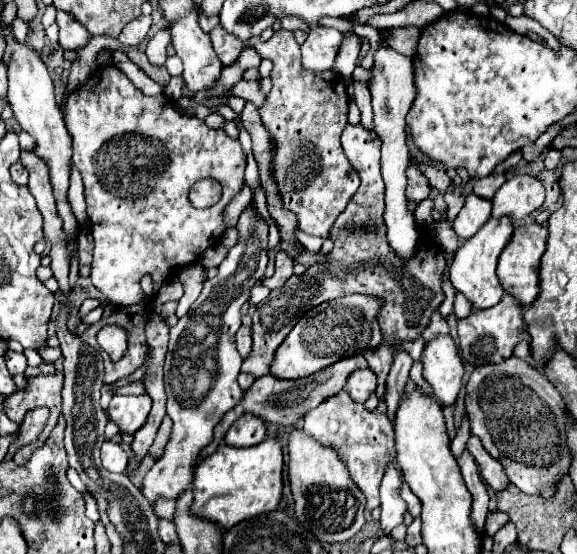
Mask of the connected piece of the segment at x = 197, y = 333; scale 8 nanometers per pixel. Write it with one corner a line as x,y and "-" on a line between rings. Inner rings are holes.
246,205
236,229
238,243
220,263
218,275
204,283
204,291
190,307
188,315
180,317
170,329
170,345
164,361
164,387
168,397
166,413
174,427
164,455
144,477
142,493
150,503
158,497
176,499
182,491
192,487
200,451
214,439
212,429
232,407
236,407
236,403
240,403
240,397
244,395
236,383
242,359
236,351
234,335
242,325
240,309
248,301
254,283
264,277
268,265
268,225
256,207

